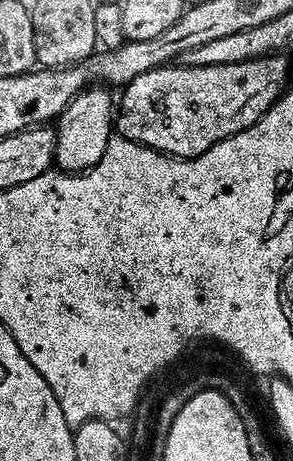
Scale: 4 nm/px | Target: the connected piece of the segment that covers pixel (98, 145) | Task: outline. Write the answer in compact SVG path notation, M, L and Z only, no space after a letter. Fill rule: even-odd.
M91 85L73 98L60 115L56 126L58 136L54 153L54 166L57 169L68 174L80 174L83 170L92 169L104 156L116 126L116 98L109 92L111 93L105 85Z

